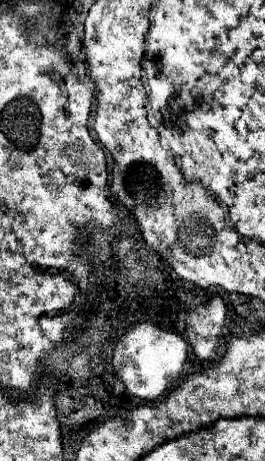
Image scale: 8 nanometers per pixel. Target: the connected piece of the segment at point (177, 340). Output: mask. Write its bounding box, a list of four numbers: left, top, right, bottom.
[113,322,187,400]

